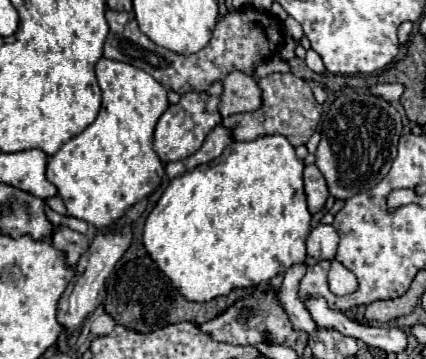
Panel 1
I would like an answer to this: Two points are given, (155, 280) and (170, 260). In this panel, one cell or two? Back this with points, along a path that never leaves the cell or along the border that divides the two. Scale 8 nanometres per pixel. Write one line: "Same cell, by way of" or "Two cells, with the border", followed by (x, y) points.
Two cells, with the border (141, 238), (146, 252), (152, 257), (156, 266), (172, 281), (176, 290), (190, 302), (209, 302), (218, 296), (228, 295), (232, 290), (245, 289)

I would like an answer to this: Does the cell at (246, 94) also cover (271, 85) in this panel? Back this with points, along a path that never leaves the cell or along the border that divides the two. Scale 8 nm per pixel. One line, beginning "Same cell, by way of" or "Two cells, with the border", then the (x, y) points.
Two cells, with the border (223, 117), (244, 112), (255, 112), (258, 108), (261, 108), (261, 105), (263, 104), (263, 98), (260, 85), (258, 84), (258, 79)

